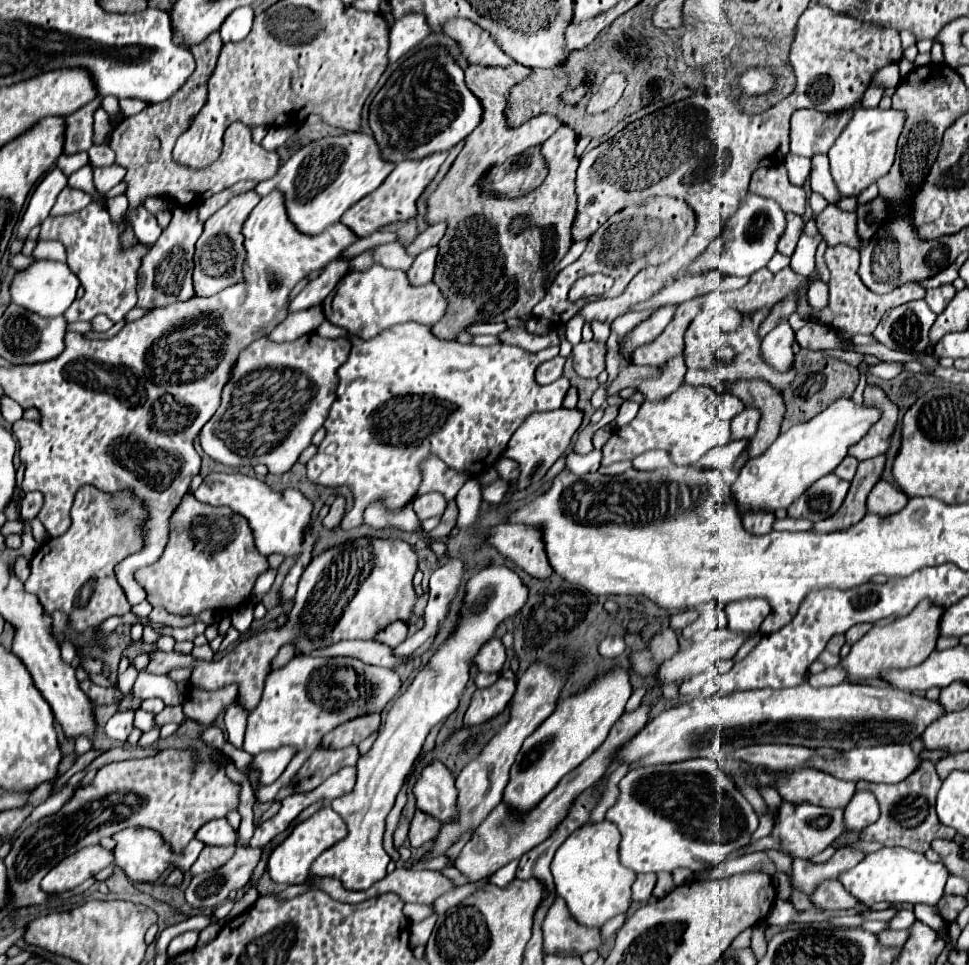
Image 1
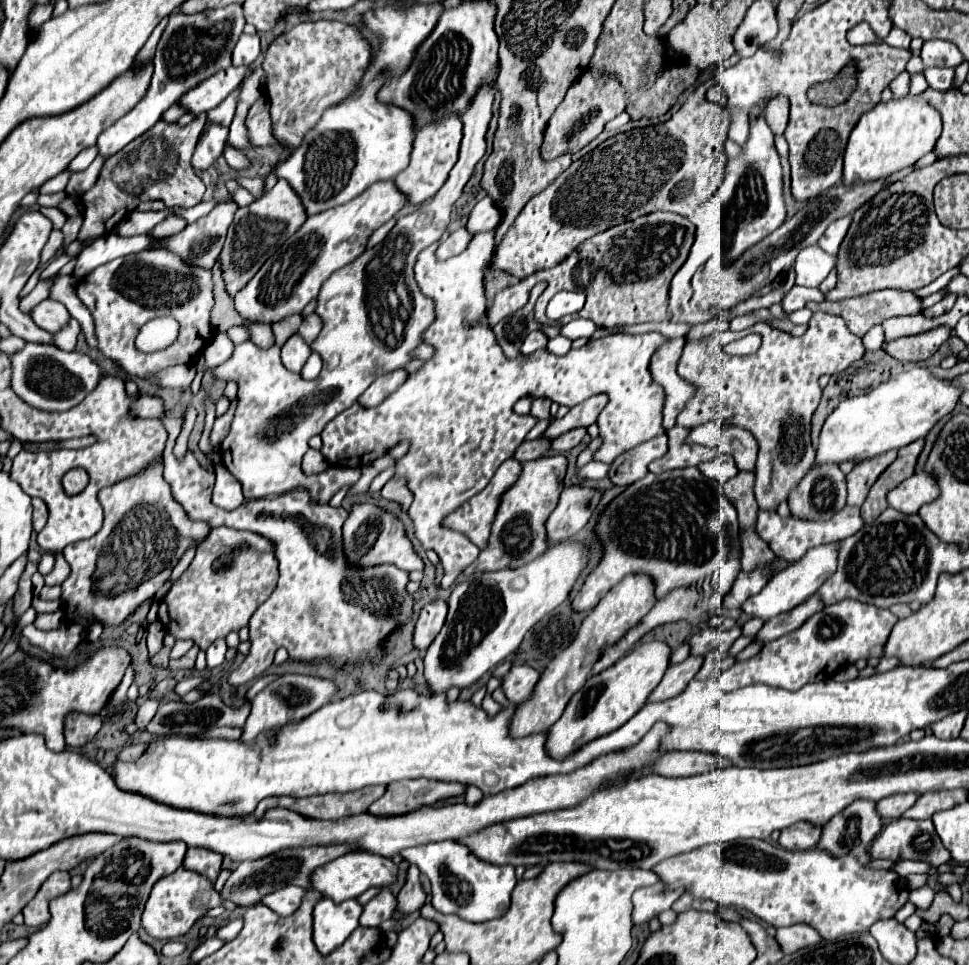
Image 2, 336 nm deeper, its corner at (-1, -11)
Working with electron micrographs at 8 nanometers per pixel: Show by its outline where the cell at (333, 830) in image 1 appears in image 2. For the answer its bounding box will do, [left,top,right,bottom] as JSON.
[310,852,398,902]

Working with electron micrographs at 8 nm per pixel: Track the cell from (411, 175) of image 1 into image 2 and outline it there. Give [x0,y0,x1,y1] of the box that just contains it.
[394,116,462,204]

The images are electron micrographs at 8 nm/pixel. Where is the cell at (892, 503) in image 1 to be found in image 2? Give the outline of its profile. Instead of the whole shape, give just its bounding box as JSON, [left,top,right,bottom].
[888,472,938,514]

